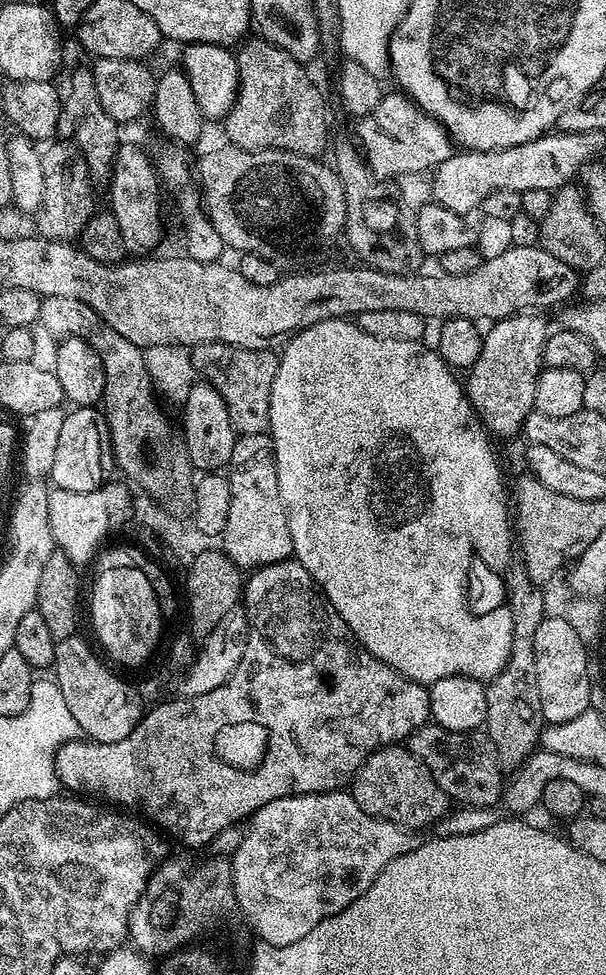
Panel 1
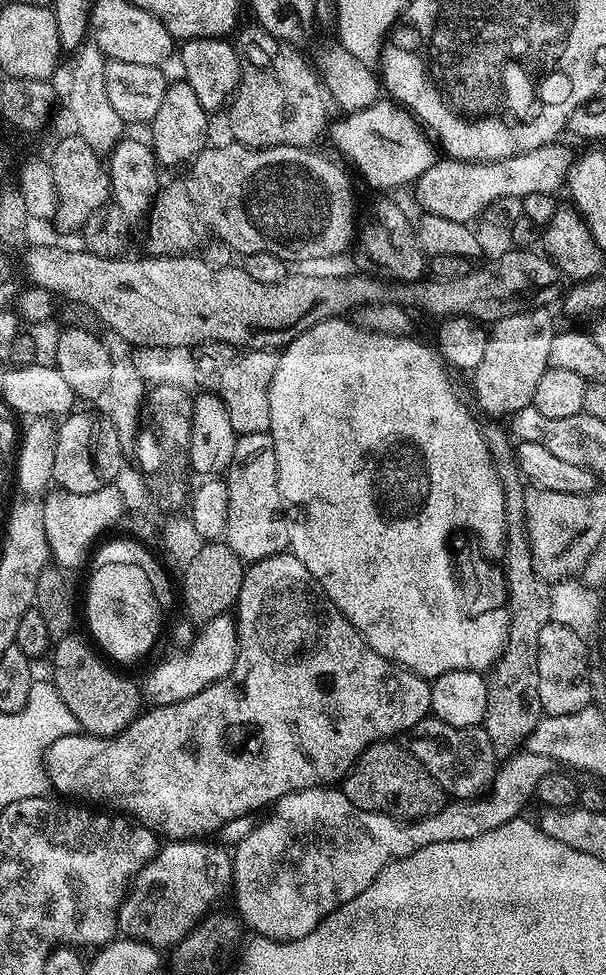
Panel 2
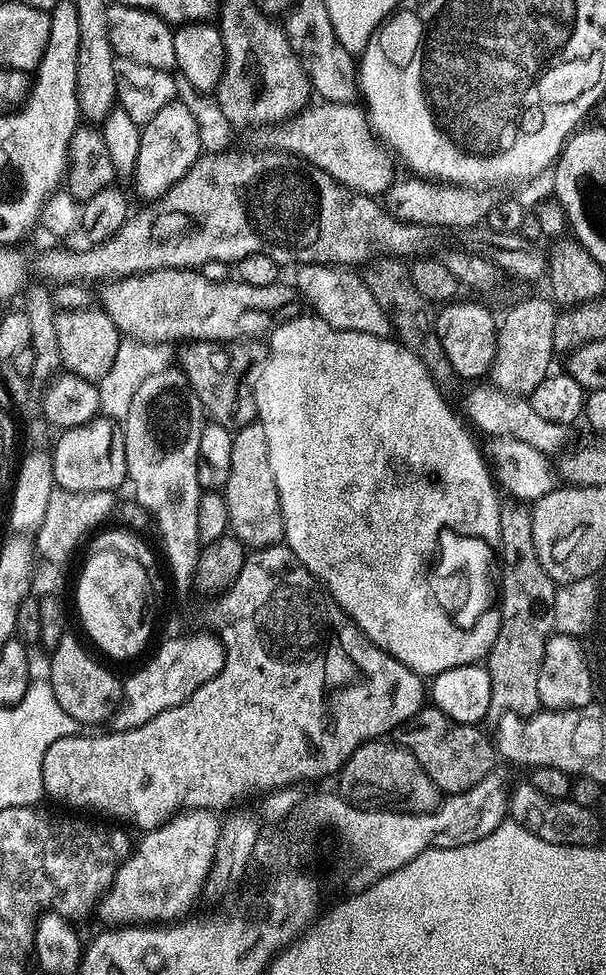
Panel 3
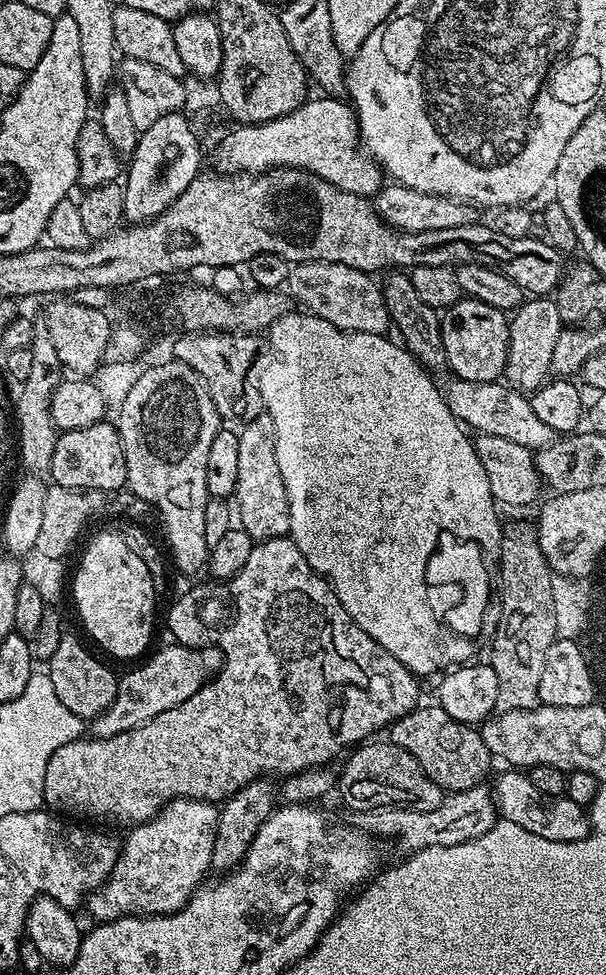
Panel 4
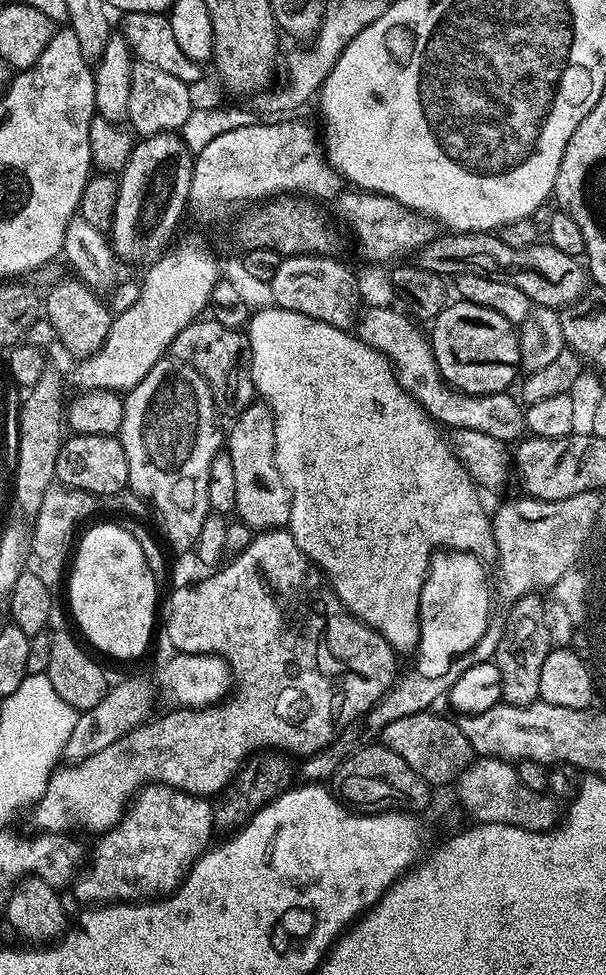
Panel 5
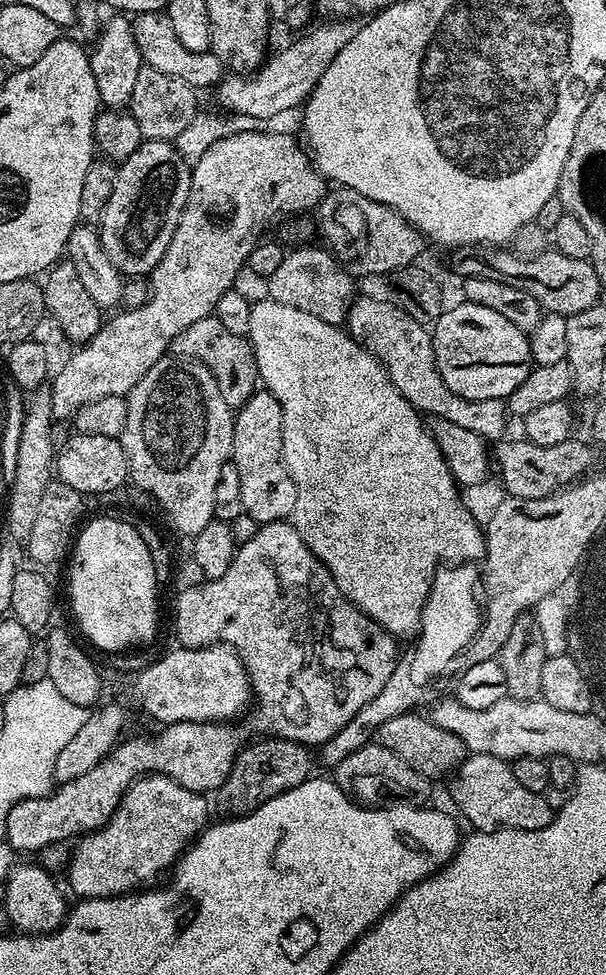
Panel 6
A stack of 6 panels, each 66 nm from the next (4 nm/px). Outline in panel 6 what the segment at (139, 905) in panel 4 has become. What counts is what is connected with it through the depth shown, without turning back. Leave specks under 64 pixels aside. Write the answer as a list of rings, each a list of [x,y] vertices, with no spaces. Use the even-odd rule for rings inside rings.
[[[151,774],[136,779],[124,792],[119,807],[109,818],[108,824],[79,837],[80,845],[70,852],[70,859],[66,864],[66,881],[74,888],[80,900],[106,900],[110,896],[135,894],[155,885],[159,881],[156,879],[164,871],[167,873],[184,855],[192,841],[204,831],[209,823],[208,808],[210,812],[207,795],[190,790],[168,776]]]

